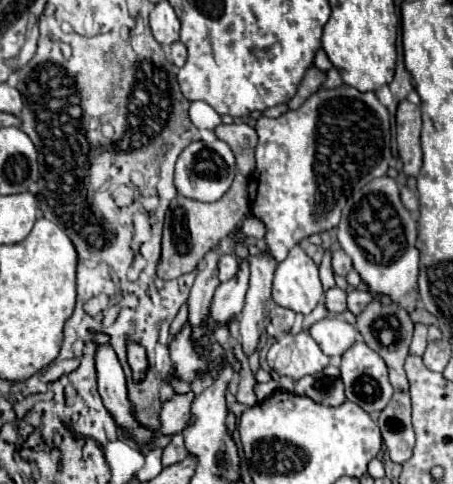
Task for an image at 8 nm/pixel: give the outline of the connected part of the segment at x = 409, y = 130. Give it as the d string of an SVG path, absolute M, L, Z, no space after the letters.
M401 100L397 108L397 144L399 158L403 160L403 172L417 176L423 164L423 152L419 144L421 134L421 110L409 100Z

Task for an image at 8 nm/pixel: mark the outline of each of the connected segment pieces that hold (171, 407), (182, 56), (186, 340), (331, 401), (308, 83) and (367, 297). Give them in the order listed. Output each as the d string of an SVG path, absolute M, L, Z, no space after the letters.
M193 390L185 392L185 394L175 394L171 400L167 400L163 404L161 410L161 432L163 434L175 434L181 432L189 418L191 418L191 402L193 402L195 394Z
M173 42L169 46L169 58L177 68L181 68L185 64L185 60L187 60L187 48L181 42Z
M185 324L185 328L177 334L177 338L171 340L169 348L171 348L171 360L173 360L175 376L179 376L181 380L193 382L193 380L197 378L195 372L207 370L203 358L199 358L199 356L193 352L193 342L191 342L191 328L189 328L189 324Z
M327 366L319 374L311 374L295 382L295 394L309 396L319 404L339 406L345 402L343 382L339 378L339 368Z
M315 66L309 68L307 74L305 74L305 78L303 78L303 82L301 82L301 86L299 86L299 90L297 90L297 94L295 94L293 100L289 102L289 108L291 108L291 110L297 110L315 90L321 88L323 78L325 78L325 74L319 72Z
M349 290L349 294L347 294L347 308L349 308L349 312L359 316L367 308L367 302L371 302L371 298L373 298L371 292Z

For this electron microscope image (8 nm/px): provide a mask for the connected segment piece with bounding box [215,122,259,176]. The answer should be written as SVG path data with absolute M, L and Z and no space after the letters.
M219 124L215 128L215 136L223 142L227 142L237 158L237 170L243 176L249 176L255 168L255 146L259 142L259 136L255 134L255 128L249 124Z

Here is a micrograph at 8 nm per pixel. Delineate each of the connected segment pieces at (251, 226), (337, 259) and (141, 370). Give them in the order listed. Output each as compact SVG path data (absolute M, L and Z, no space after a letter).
M245 218L245 222L243 222L243 232L247 234L247 236L251 236L251 238L255 238L255 240L263 240L263 236L265 236L265 226L263 226L263 222L259 222L257 218Z
M343 250L333 252L333 270L335 270L335 274L339 274L339 276L347 276L347 272L349 272L351 268L353 268L351 258L349 258Z
M129 342L127 354L129 354L129 366L131 366L131 370L133 370L133 378L135 378L135 380L141 380L143 374L145 374L145 370L147 370L147 358L145 358L143 346Z

